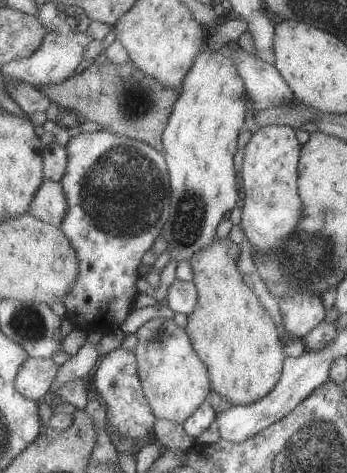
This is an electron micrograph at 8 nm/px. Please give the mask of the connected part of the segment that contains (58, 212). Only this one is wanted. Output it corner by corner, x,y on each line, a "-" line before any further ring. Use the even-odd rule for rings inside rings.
46,178
43,186
37,191
35,201
29,211
37,219
60,228
68,213
68,201
64,189
58,182

